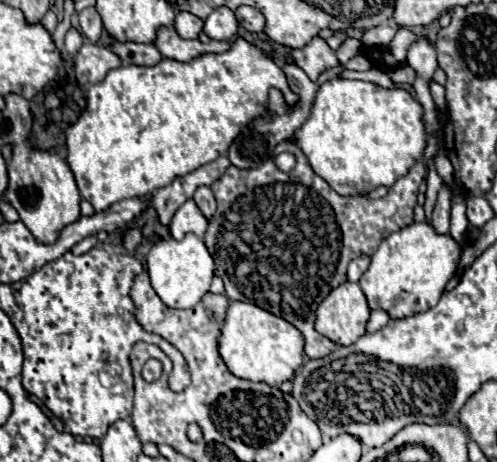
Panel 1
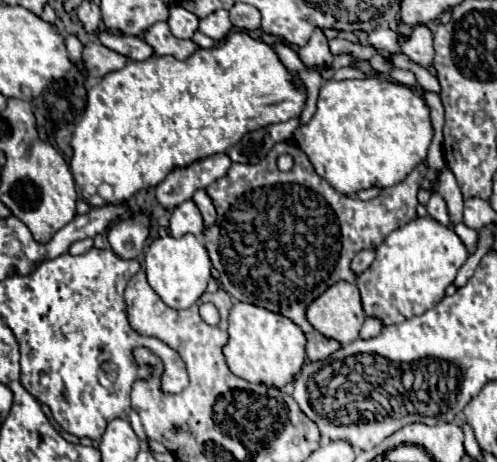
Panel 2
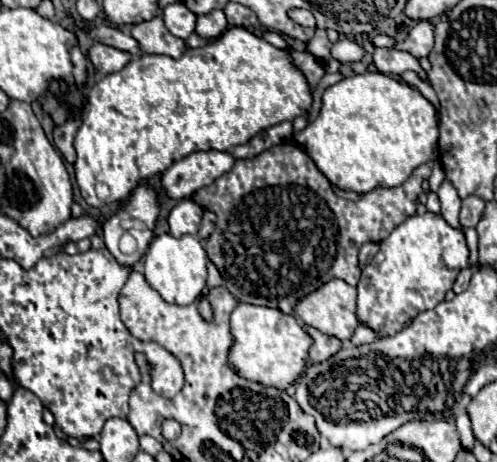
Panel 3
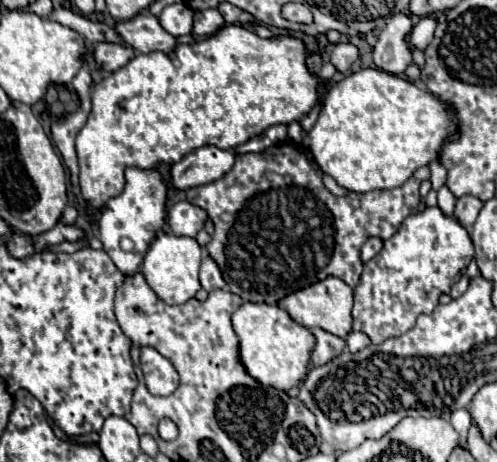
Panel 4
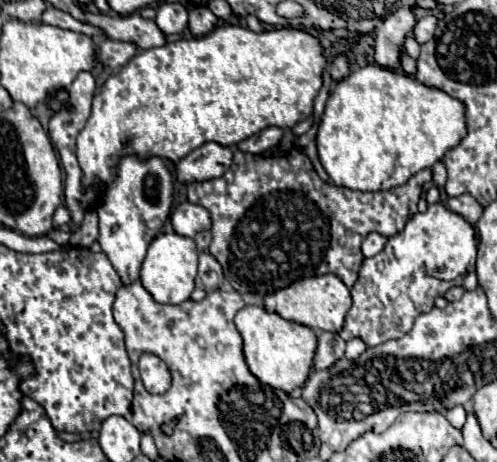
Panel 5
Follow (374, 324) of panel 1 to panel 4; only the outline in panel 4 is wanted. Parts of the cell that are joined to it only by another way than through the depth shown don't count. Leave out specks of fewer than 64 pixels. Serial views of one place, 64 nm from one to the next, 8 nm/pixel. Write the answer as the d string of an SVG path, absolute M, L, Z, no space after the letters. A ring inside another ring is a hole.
M352 332L352 334L348 336L346 344L348 344L350 352L358 352L358 350L366 348L366 346L370 344L370 340L368 340L368 336L364 336L364 332Z

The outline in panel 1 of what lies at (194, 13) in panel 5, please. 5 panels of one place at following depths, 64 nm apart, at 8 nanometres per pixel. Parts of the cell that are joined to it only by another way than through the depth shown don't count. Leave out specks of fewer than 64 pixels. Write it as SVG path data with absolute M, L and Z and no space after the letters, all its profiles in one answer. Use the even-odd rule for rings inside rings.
M216 8L206 20L204 20L204 32L214 40L234 40L238 36L238 20L236 14L230 8Z

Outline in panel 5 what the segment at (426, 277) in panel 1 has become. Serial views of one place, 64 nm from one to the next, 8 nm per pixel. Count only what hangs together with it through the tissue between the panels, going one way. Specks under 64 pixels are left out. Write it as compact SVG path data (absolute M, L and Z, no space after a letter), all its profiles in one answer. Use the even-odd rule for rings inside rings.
M440 202L428 206L424 214L412 216L402 232L388 238L380 254L364 260L358 282L350 290L352 308L340 336L344 340L358 336L368 346L404 336L416 316L434 308L438 296L444 296L454 284L462 284L466 272L474 268L476 244L474 228Z

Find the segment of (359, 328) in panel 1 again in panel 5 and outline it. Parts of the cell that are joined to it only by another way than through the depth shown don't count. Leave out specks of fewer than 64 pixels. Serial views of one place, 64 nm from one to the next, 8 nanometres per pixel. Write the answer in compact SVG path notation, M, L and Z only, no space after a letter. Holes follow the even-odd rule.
M324 274L324 276L314 276L314 278L302 278L284 290L266 294L264 306L270 312L272 310L278 312L282 318L304 324L312 330L340 332L340 328L344 328L348 308L352 306L352 296L350 296L348 286L338 276Z

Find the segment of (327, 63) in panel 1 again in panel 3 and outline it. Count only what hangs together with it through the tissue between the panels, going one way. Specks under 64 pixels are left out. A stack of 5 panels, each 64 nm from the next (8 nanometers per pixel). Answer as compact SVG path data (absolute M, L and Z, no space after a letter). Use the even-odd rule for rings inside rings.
M316 28L314 30L314 36L308 42L306 52L310 52L320 62L330 60L330 40L326 38L326 30L322 30L322 28Z

